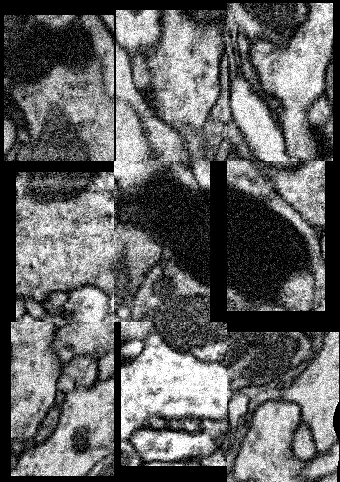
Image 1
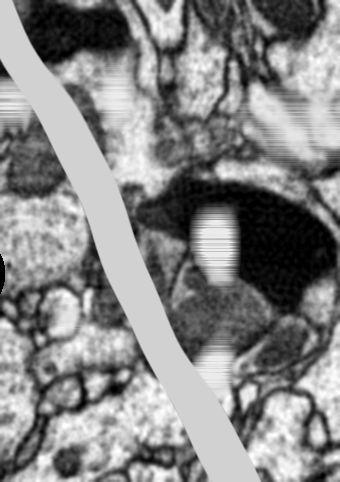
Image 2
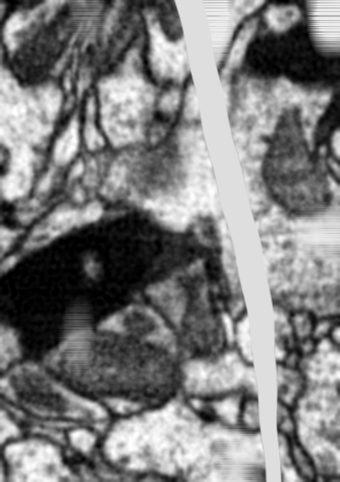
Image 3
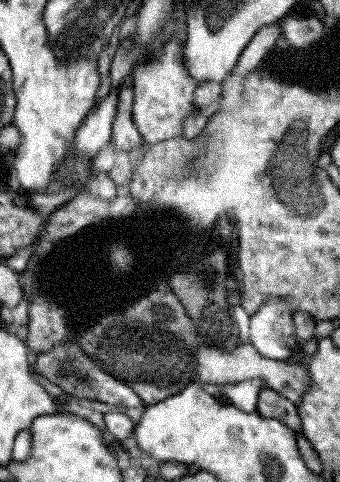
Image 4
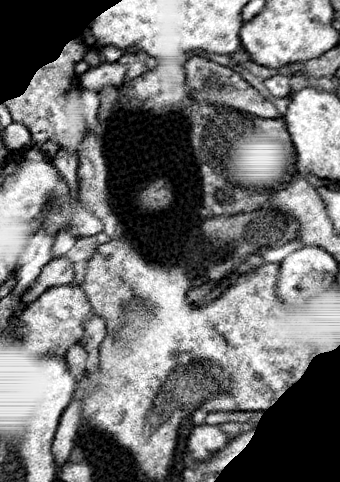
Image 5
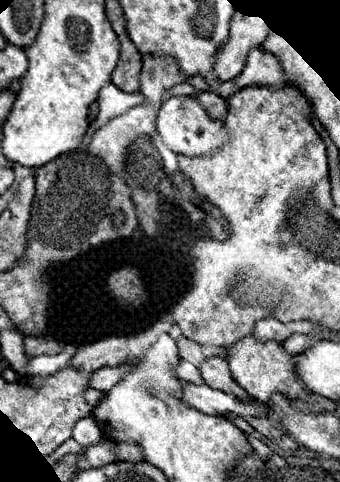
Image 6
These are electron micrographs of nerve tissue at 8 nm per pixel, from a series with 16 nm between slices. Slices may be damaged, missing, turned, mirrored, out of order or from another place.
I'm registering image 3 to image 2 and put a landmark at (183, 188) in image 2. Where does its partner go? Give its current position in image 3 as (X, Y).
(135, 224)

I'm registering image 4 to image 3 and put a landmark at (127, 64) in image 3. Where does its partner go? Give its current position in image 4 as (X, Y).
(166, 56)

